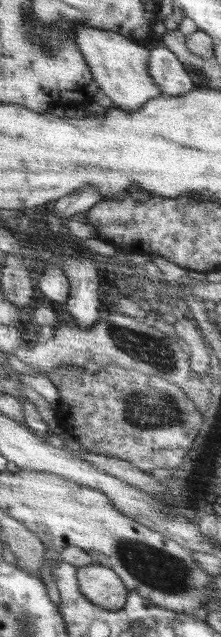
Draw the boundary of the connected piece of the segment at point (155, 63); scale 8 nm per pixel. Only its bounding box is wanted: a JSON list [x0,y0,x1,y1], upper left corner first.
[148,45,195,97]

